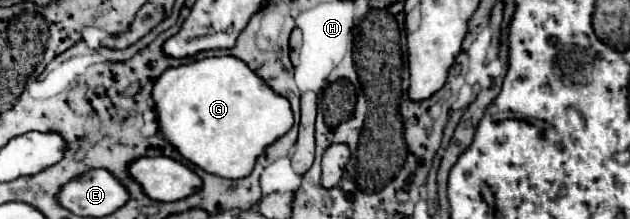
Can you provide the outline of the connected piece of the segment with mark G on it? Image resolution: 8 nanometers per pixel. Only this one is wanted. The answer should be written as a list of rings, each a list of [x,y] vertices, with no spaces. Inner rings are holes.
[[[235,56],[203,58],[177,68],[167,68],[153,86],[153,100],[161,134],[195,166],[231,180],[249,176],[265,148],[273,144],[273,140],[285,136],[295,122],[289,100],[273,92],[273,88],[269,88],[243,60],[237,60]]]

